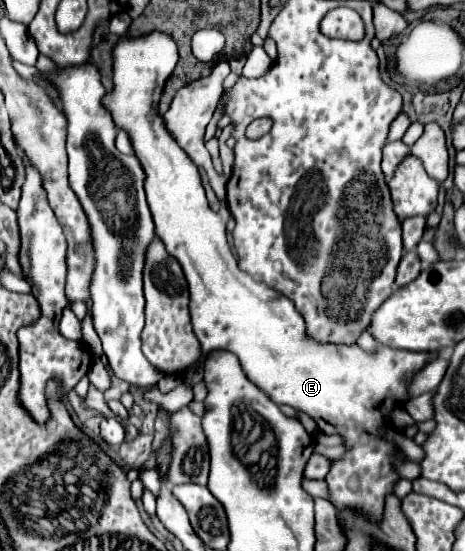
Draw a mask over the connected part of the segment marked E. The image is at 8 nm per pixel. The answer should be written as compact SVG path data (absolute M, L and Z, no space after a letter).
M154 32L148 38L128 40L122 38L114 48L114 92L104 96L106 108L112 112L112 118L120 130L126 130L132 138L134 152L146 172L146 196L148 206L156 224L156 234L166 244L166 250L180 262L188 286L190 286L190 300L192 300L192 326L194 334L202 344L204 354L212 350L228 350L238 356L244 374L262 388L274 402L288 404L296 410L304 410L310 414L318 428L324 434L340 434L350 448L344 458L334 460L330 474L326 476L330 488L330 502L336 508L350 506L366 512L372 520L382 516L384 496L392 492L398 474L390 466L390 454L396 450L394 444L386 442L386 438L378 432L380 426L390 426L390 412L394 406L406 400L406 380L414 370L420 370L430 356L434 354L410 354L410 350L394 350L380 346L378 352L368 354L360 346L344 346L344 344L316 344L306 338L304 332L304 318L294 308L292 300L284 298L282 294L262 286L260 282L252 280L238 268L238 262L230 250L227 241L226 227L232 217L227 202L221 203L218 212L212 212L200 182L198 168L186 156L186 152L170 138L168 130L164 128L164 120L160 118L154 107L158 106L164 80L172 74L178 62L178 48L176 42L162 34Z

